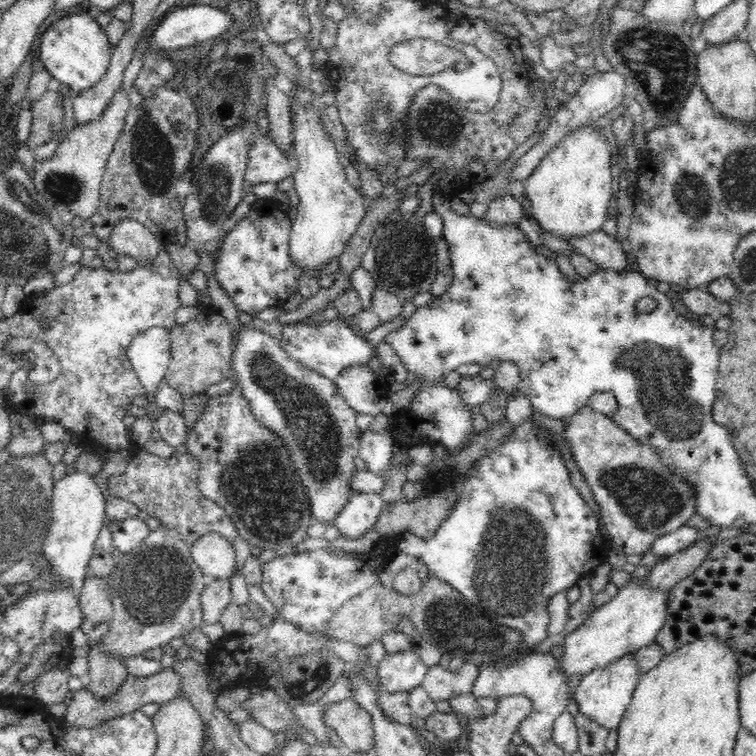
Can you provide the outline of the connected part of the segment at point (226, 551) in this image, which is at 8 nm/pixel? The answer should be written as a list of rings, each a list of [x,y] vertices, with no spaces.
[[[208,532],[193,542],[191,555],[200,570],[214,579],[229,579],[235,572],[235,548],[227,538],[216,532]]]

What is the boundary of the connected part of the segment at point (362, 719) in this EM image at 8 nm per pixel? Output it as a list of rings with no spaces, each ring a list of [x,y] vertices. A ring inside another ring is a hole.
[[[354,700],[326,706],[322,720],[326,728],[333,728],[340,740],[355,752],[368,752],[375,746],[372,715]]]

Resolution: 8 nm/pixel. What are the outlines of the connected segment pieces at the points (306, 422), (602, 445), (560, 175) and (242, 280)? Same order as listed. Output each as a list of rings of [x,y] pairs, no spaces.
[[[242,325],[239,337],[232,342],[231,378],[240,385],[242,394],[252,407],[254,417],[261,424],[282,438],[284,445],[290,449],[292,465],[304,484],[310,497],[312,518],[316,521],[333,524],[333,520],[344,508],[348,499],[355,494],[350,492],[350,479],[356,471],[354,458],[359,456],[360,436],[362,430],[356,424],[356,411],[340,396],[334,380],[328,380],[321,374],[296,362],[284,351],[280,340],[269,333],[260,331],[252,325]]]
[[[589,406],[580,408],[576,414],[566,416],[565,435],[574,461],[580,467],[584,480],[592,489],[594,500],[599,506],[601,516],[608,531],[611,546],[628,555],[646,554],[649,552],[652,542],[663,534],[671,533],[680,528],[696,512],[695,494],[691,484],[685,482],[675,472],[672,472],[659,456],[659,450],[649,444],[642,444],[630,433],[616,427],[609,415],[596,412]]]
[[[593,124],[579,126],[569,135],[566,135],[554,150],[542,158],[538,168],[523,182],[525,193],[532,203],[530,211],[534,223],[562,238],[567,242],[570,237],[584,236],[590,232],[602,231],[602,226],[607,217],[612,213],[614,201],[612,198],[612,174],[611,174],[611,146],[607,144],[602,129],[594,128]]]
[[[262,208],[251,210],[225,234],[213,260],[213,275],[238,311],[256,314],[270,306],[283,307],[292,294],[299,292],[300,269],[290,258],[291,226],[287,212]]]

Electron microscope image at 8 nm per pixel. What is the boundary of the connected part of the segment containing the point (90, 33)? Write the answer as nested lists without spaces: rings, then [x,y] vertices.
[[[91,11],[69,14],[56,20],[42,35],[39,50],[44,68],[54,78],[53,85],[62,83],[74,94],[92,88],[106,76],[113,53],[107,34]]]

